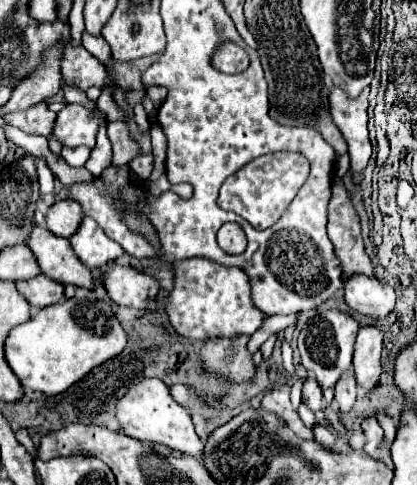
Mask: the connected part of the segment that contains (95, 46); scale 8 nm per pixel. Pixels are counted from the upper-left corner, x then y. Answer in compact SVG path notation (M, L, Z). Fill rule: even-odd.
M83 33L83 47L93 55L97 57L101 63L107 63L111 59L111 51L109 51L109 45L105 45L103 37L93 37L89 33Z

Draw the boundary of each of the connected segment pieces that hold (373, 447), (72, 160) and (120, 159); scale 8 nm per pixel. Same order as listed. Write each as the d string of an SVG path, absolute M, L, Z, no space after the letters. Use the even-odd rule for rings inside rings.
M369 417L369 419L365 419L365 423L363 423L363 431L365 431L365 437L367 437L365 453L367 453L371 459L381 461L381 457L379 457L379 447L381 447L381 441L383 441L383 429L381 429L381 425L377 423L375 417Z
M87 147L63 149L61 155L63 155L63 159L65 159L71 167L85 167L85 163L87 163L87 159L89 159L89 149L87 149Z
M113 121L109 123L109 139L113 143L113 165L123 167L127 165L133 157L139 155L139 145L129 137L129 131L123 121Z

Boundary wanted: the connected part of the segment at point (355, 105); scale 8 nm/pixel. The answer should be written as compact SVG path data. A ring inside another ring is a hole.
M333 89L329 95L333 121L341 129L349 147L351 181L355 185L363 181L363 171L371 157L371 143L367 135L367 97L369 89L365 89L357 99L349 99L341 89Z

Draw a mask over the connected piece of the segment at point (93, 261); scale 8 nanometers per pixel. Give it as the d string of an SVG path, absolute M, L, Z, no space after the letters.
M83 215L81 229L77 229L77 233L73 233L73 237L69 237L69 241L71 241L75 255L89 269L103 267L109 261L113 261L125 253L121 249L121 245L117 245L113 239L109 239L105 235L105 231L97 225L97 221L93 221L89 215Z

